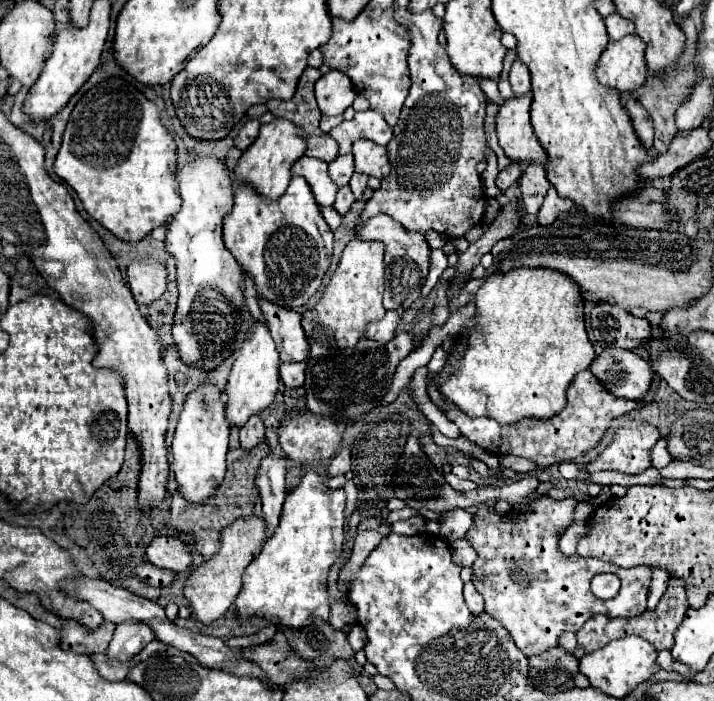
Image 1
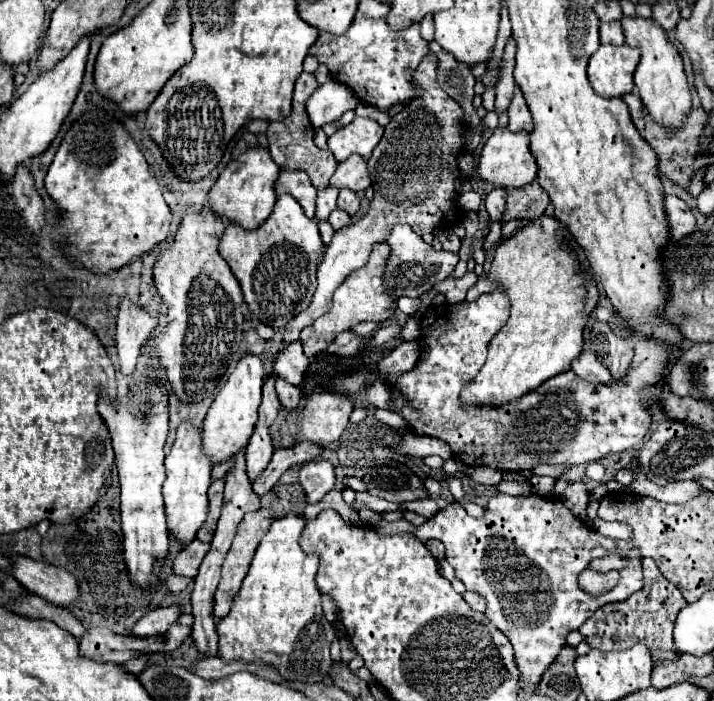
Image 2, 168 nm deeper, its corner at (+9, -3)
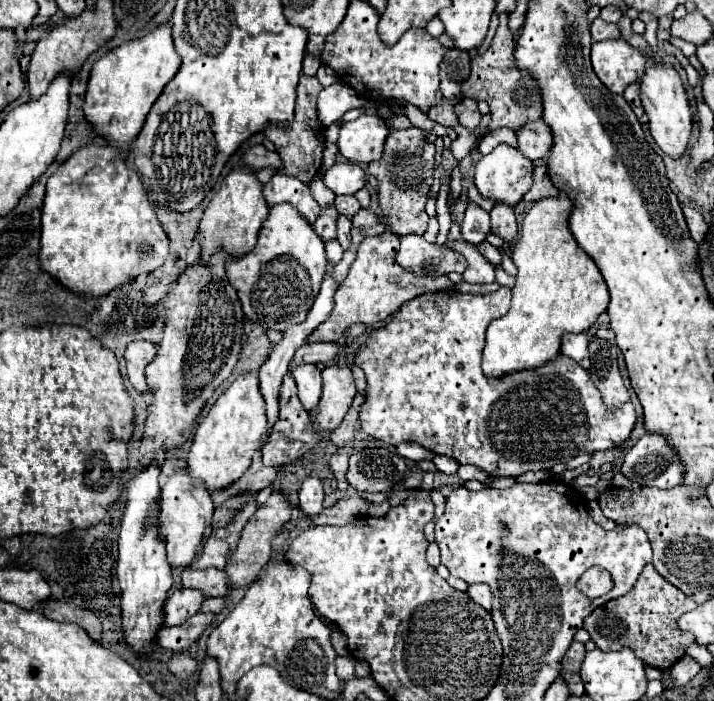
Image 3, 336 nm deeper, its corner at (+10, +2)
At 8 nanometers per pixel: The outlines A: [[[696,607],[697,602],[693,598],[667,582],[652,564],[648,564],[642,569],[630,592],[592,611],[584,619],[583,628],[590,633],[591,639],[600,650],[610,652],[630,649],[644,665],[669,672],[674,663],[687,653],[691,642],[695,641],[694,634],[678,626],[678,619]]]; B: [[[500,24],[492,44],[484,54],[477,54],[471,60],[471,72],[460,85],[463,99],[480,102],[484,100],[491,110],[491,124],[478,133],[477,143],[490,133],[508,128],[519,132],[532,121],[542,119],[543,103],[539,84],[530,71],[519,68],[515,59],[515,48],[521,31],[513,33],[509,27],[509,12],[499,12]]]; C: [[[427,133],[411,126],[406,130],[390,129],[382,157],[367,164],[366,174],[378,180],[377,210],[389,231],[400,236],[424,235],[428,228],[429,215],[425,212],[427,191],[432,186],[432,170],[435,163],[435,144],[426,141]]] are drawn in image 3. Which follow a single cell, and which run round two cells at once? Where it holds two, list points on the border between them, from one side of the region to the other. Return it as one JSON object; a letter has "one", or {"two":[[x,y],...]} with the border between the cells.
{"A":"one","B":"one","C":"one"}

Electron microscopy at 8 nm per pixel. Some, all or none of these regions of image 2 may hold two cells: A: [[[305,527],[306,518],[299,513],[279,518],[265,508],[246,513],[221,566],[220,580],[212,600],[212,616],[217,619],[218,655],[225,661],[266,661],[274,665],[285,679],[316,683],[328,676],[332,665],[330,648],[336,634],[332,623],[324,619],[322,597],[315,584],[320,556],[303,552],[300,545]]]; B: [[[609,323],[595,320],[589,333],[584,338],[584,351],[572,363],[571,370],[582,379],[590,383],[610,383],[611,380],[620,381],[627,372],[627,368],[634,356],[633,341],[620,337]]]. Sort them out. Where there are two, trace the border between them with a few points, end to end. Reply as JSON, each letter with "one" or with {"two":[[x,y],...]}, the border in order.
{"A":{"two":[[276,517],[257,543],[239,587],[231,596],[228,612],[217,620]]},"B":{"two":[[584,350],[592,352],[608,368],[613,379]]}}

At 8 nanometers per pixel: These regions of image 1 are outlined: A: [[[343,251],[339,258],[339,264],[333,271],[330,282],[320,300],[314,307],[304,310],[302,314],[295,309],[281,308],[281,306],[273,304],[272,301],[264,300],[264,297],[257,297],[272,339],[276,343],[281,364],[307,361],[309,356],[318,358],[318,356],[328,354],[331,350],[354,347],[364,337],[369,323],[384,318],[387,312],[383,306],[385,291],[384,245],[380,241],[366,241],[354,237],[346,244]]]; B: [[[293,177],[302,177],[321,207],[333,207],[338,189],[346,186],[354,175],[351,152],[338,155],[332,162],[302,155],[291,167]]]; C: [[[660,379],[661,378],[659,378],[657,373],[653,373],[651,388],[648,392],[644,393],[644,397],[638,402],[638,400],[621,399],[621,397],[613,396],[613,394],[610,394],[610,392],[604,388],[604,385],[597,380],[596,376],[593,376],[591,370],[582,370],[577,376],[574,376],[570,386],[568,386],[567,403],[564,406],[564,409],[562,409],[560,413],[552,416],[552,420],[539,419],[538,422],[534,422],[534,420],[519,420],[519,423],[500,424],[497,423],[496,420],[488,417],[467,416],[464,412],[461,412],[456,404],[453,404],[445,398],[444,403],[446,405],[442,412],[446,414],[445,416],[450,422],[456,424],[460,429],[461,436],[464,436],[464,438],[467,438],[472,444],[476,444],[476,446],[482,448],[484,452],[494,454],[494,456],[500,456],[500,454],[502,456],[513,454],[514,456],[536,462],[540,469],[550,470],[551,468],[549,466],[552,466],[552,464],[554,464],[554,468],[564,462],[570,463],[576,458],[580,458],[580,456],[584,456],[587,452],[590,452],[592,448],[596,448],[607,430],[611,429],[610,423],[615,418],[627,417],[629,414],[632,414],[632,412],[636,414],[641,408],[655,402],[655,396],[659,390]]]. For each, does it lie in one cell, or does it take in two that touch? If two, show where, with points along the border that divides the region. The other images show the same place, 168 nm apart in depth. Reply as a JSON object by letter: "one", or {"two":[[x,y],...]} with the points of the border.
{"A":{"two":[[301,314],[300,322],[307,338],[309,355]]},"B":{"two":[[328,163],[327,173],[339,188]]},"C":"one"}

